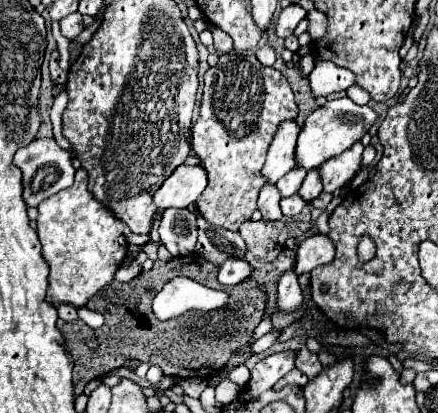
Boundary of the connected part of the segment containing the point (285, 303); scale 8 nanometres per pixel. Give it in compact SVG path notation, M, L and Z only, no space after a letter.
M290 269L278 281L278 309L282 313L294 313L302 303L304 297L298 285L298 275L294 273L294 269Z

